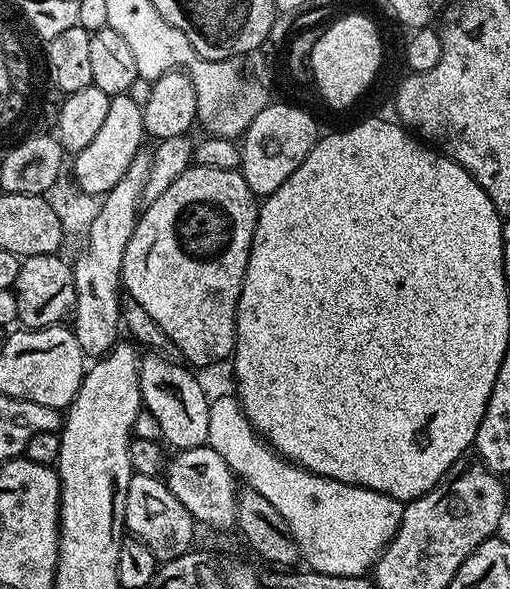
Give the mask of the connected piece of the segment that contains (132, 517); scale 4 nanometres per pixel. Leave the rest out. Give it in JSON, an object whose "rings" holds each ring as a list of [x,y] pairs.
{"rings":[[[133,474],[126,489],[124,525],[127,534],[148,546],[157,561],[167,561],[193,550],[192,514],[184,508],[182,501],[178,501],[178,497],[174,497],[174,493],[170,493],[167,482],[155,475]]]}

